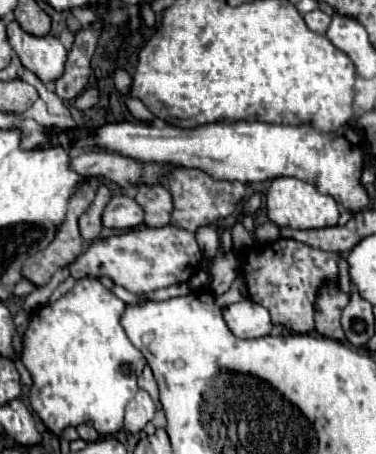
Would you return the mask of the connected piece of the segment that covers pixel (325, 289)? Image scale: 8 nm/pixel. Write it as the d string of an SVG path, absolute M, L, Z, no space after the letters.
M321 283L315 297L315 325L317 333L329 339L345 341L345 333L341 329L341 311L349 303L349 293L343 293L337 283Z

